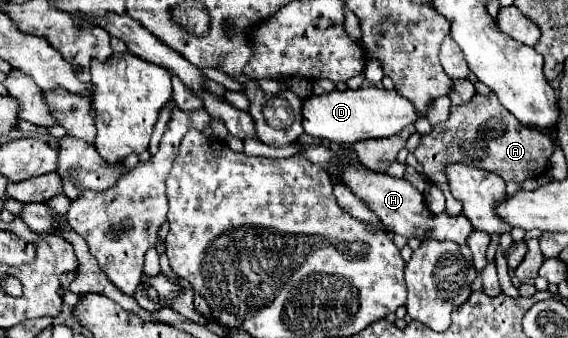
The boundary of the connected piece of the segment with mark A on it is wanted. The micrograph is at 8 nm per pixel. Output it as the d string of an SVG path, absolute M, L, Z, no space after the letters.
M476 94L468 104L452 106L450 118L444 124L432 128L430 134L422 136L414 156L424 168L426 178L432 184L448 184L444 168L448 164L468 164L488 172L496 172L504 182L522 184L526 178L536 178L548 168L552 154L552 142L546 134L522 126L496 98L496 94Z

